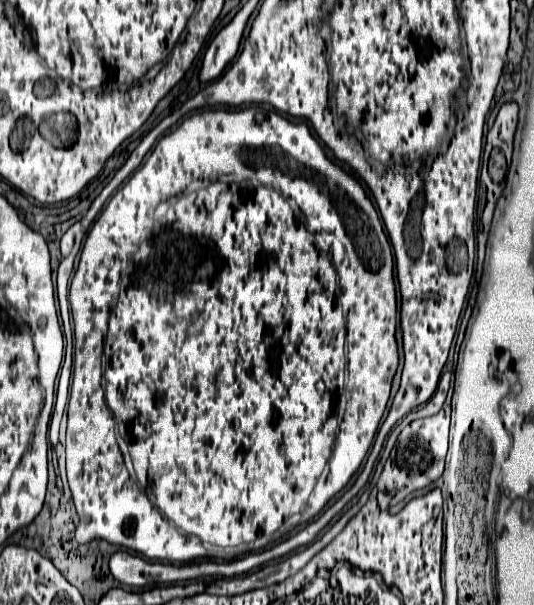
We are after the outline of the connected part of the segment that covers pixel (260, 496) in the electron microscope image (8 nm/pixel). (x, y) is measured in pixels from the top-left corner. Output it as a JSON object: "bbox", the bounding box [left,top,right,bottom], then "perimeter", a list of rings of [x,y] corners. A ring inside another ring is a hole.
{"bbox":[65,106,399,564],"perimeter":[[[251,106],[251,108],[243,108],[243,110],[230,110],[230,109],[226,109],[226,108],[216,108],[216,109],[213,109],[213,110],[212,110],[212,109],[207,109],[207,110],[204,110],[204,111],[203,111],[203,110],[202,110],[202,111],[199,111],[199,112],[196,112],[196,113],[194,113],[194,114],[193,114],[193,116],[189,116],[189,118],[187,118],[187,120],[183,120],[183,122],[181,122],[181,124],[179,124],[179,126],[177,126],[177,128],[175,128],[175,130],[173,130],[173,132],[169,132],[169,134],[165,134],[165,136],[163,136],[163,138],[161,138],[161,140],[159,140],[159,142],[157,142],[157,145],[156,145],[156,146],[155,146],[155,148],[153,148],[153,152],[151,152],[151,154],[150,154],[150,155],[149,155],[149,158],[147,158],[147,160],[146,160],[146,161],[145,161],[145,164],[143,164],[143,168],[139,168],[139,170],[135,170],[135,174],[133,174],[133,176],[131,176],[131,178],[129,178],[129,180],[127,180],[127,182],[125,182],[125,184],[123,184],[123,186],[121,186],[121,188],[119,188],[119,190],[117,190],[117,194],[115,194],[115,196],[113,196],[113,198],[111,198],[111,200],[109,200],[109,204],[107,204],[107,206],[105,206],[105,208],[103,208],[103,212],[101,212],[101,216],[99,216],[99,218],[97,218],[97,220],[95,220],[95,224],[93,224],[93,226],[91,226],[91,230],[89,230],[89,234],[87,234],[87,238],[85,238],[85,244],[83,244],[83,250],[81,250],[81,258],[79,258],[79,264],[77,264],[77,270],[75,270],[75,274],[73,274],[73,278],[71,278],[71,286],[69,286],[69,306],[71,306],[71,316],[73,316],[73,332],[75,332],[75,364],[73,364],[73,386],[71,386],[71,398],[69,398],[69,403],[68,403],[68,408],[67,408],[67,411],[68,411],[68,412],[67,412],[67,416],[68,416],[68,420],[67,420],[67,430],[66,430],[66,440],[65,440],[65,448],[66,448],[66,474],[67,474],[67,480],[69,480],[69,488],[71,488],[71,494],[73,494],[73,502],[75,502],[75,507],[76,507],[76,511],[77,511],[77,514],[78,514],[78,515],[79,515],[79,518],[81,518],[81,520],[79,520],[79,524],[78,524],[78,526],[77,526],[77,527],[76,527],[76,531],[75,531],[75,540],[76,540],[76,541],[77,541],[77,542],[79,542],[79,545],[82,545],[82,544],[87,544],[87,542],[91,542],[91,540],[97,540],[97,538],[101,538],[101,540],[109,540],[109,542],[111,542],[111,544],[115,544],[115,546],[123,546],[123,548],[127,548],[127,550],[133,550],[133,552],[137,552],[137,554],[143,554],[143,556],[145,556],[145,558],[149,558],[149,560],[167,560],[167,562],[179,562],[179,564],[183,564],[183,562],[195,562],[195,560],[203,560],[203,559],[216,559],[216,560],[221,560],[221,561],[225,561],[225,560],[227,560],[227,552],[223,552],[223,554],[217,554],[217,552],[215,552],[215,550],[213,550],[213,548],[209,548],[209,550],[207,550],[207,546],[205,546],[205,544],[211,544],[211,546],[223,546],[223,550],[235,550],[235,556],[237,556],[237,558],[238,558],[238,557],[240,557],[240,556],[243,556],[243,554],[249,554],[249,552],[255,552],[255,550],[261,550],[261,548],[266,548],[266,547],[267,547],[267,546],[268,546],[268,545],[270,545],[270,544],[271,544],[271,543],[273,543],[273,542],[274,542],[274,541],[275,541],[275,542],[279,542],[279,540],[283,540],[283,538],[285,538],[285,536],[287,536],[287,534],[289,534],[289,532],[290,532],[290,531],[292,531],[292,530],[293,530],[293,529],[294,529],[294,528],[295,528],[295,527],[296,527],[296,526],[299,526],[299,524],[305,524],[305,522],[309,522],[309,520],[313,520],[313,518],[315,518],[315,516],[317,516],[317,514],[319,514],[319,512],[321,512],[321,510],[323,510],[323,506],[325,506],[325,504],[327,504],[327,502],[329,502],[329,498],[333,498],[333,496],[335,496],[335,494],[337,494],[337,492],[341,492],[341,490],[343,490],[343,488],[345,488],[345,486],[347,486],[347,482],[349,482],[349,480],[351,480],[351,476],[353,476],[353,474],[355,474],[355,472],[357,472],[357,470],[359,470],[359,466],[361,466],[361,462],[363,462],[363,460],[365,460],[365,456],[367,456],[367,452],[369,452],[369,448],[371,448],[371,444],[373,444],[373,440],[375,440],[375,434],[377,434],[377,430],[379,430],[379,422],[381,422],[381,418],[383,418],[383,412],[385,412],[385,408],[387,408],[387,402],[389,402],[389,396],[391,396],[391,382],[393,382],[393,376],[395,376],[395,372],[397,372],[397,366],[399,366],[399,348],[397,348],[397,340],[395,340],[395,332],[397,332],[397,322],[399,322],[399,314],[397,314],[397,290],[395,290],[395,278],[393,278],[393,266],[395,266],[395,258],[393,258],[393,248],[391,248],[391,242],[389,242],[389,238],[387,238],[387,234],[385,234],[385,228],[383,228],[383,222],[381,222],[381,218],[379,218],[379,212],[377,212],[377,208],[375,208],[375,206],[373,206],[373,202],[371,202],[371,198],[369,198],[369,196],[367,196],[367,192],[365,192],[365,188],[363,188],[363,184],[361,184],[361,182],[359,182],[359,180],[357,180],[357,178],[355,178],[355,176],[353,176],[353,174],[351,174],[351,172],[345,172],[345,170],[343,170],[343,168],[341,168],[341,166],[337,166],[337,164],[335,164],[335,162],[333,162],[333,160],[329,160],[329,158],[327,158],[327,154],[325,154],[325,150],[323,150],[323,146],[321,146],[321,144],[319,144],[319,142],[317,142],[317,140],[315,140],[315,136],[313,136],[313,134],[311,134],[311,130],[309,130],[309,126],[307,126],[307,124],[305,124],[305,122],[299,122],[299,124],[295,124],[295,122],[289,122],[289,120],[287,120],[287,118],[285,118],[285,116],[281,116],[281,114],[279,114],[279,112],[275,112],[275,110],[271,110],[271,108],[267,108],[267,110],[265,110],[265,108],[259,108],[259,106]],[[193,180],[209,180],[209,186],[207,186],[207,188],[199,188],[199,190],[195,190],[195,192],[191,192],[191,194],[183,194],[183,193],[184,193],[184,192],[185,192],[185,190],[187,190],[187,186],[189,186],[189,184],[191,184],[191,182],[193,182]],[[287,198],[293,198],[293,200],[295,200],[295,202],[297,202],[297,206],[299,206],[299,210],[301,210],[301,214],[303,214],[303,218],[305,218],[305,222],[303,222],[303,224],[301,224],[301,222],[299,222],[299,220],[297,220],[297,218],[295,218],[295,212],[293,212],[293,208],[291,208],[291,206],[289,206],[289,202],[287,202]],[[327,266],[333,266],[333,268],[335,268],[335,274],[337,274],[337,278],[335,278],[335,282],[331,282],[331,284],[329,284],[329,286],[327,286],[327,274],[323,274],[323,270],[327,270]],[[103,340],[105,340],[105,343],[104,343],[104,355],[105,355],[105,357],[106,357],[106,358],[107,358],[107,359],[108,359],[108,364],[107,364],[107,368],[106,368],[106,369],[105,369],[105,372],[104,372],[104,376],[103,376],[103,372],[101,372],[101,356],[103,356]],[[117,420],[119,420],[119,422],[123,422],[123,424],[125,424],[125,428],[127,428],[127,436],[125,436],[125,440],[129,440],[129,454],[131,454],[131,460],[133,460],[133,462],[132,462],[132,464],[133,464],[133,468],[134,468],[134,471],[135,471],[135,472],[134,472],[134,473],[135,473],[135,475],[137,475],[137,476],[136,476],[136,480],[137,480],[137,481],[136,481],[136,482],[131,482],[131,478],[129,478],[129,472],[127,472],[127,468],[125,468],[125,464],[123,464],[123,456],[121,456],[121,450],[119,450],[119,446],[117,446],[117,440],[115,440],[115,424],[117,424]]]}

